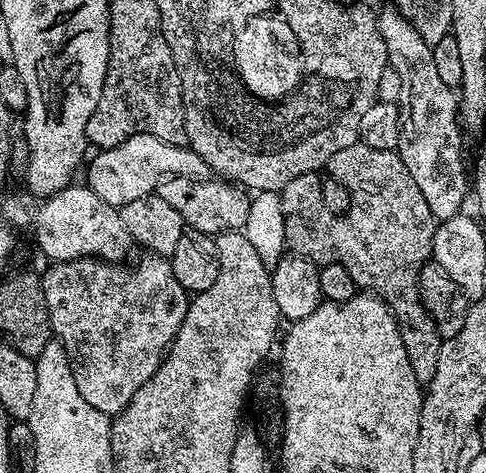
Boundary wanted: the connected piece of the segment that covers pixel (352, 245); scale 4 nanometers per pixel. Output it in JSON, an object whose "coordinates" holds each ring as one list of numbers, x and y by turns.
{"coordinates":[[356,143,351,147,344,147,337,155,332,155,330,161,317,170,316,173,299,175,287,183,287,187,280,192,281,202,283,203,283,227,285,228,285,244,298,257,307,257,314,265,342,265,347,267,347,272,351,279,355,279,358,290,368,291,375,297,381,298,387,303,387,307,395,315,397,326,401,329,403,335,403,347,407,347,407,359,411,362,411,367,415,371,415,379,423,387,428,387,435,379,435,367,439,364,439,351,441,350,442,338,435,327,435,319,423,307,423,299,419,295,419,275,421,268,430,264,433,255,433,236,437,230,438,222,435,220,431,207,427,207,427,199,419,192,419,187,415,187,415,179,411,179,411,171,403,167,403,159,396,151,388,149,379,151,377,147,367,147,364,143]]}

